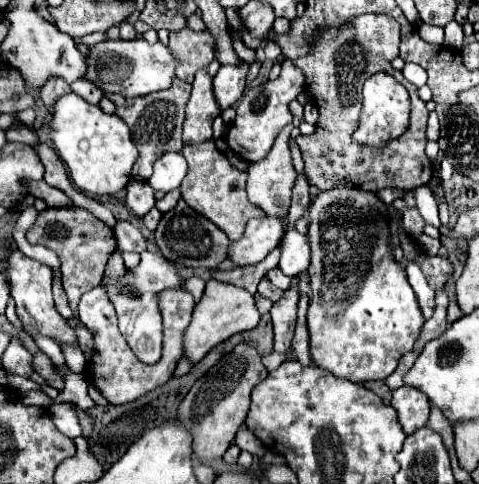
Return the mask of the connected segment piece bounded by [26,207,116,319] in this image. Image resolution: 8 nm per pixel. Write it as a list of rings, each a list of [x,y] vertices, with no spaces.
[[[70,207],[68,211],[56,211],[56,209],[46,209],[38,213],[36,223],[28,229],[26,239],[30,243],[40,243],[48,249],[52,249],[60,263],[62,263],[62,283],[64,291],[68,295],[68,305],[74,311],[74,319],[78,319],[78,301],[84,291],[90,291],[102,281],[104,275],[104,263],[108,257],[116,251],[116,237],[114,231],[96,219],[92,213],[80,207]]]

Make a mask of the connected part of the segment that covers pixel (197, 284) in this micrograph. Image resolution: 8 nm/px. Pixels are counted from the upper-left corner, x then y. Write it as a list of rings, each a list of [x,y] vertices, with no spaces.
[[[186,277],[186,279],[182,279],[184,283],[184,289],[188,289],[188,293],[192,293],[192,297],[194,297],[194,301],[196,303],[200,303],[200,299],[202,299],[202,295],[204,295],[204,285],[206,285],[206,281],[204,279],[200,279],[200,277]]]

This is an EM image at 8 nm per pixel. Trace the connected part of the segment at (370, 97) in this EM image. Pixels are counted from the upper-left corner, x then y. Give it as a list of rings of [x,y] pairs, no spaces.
[[[374,73],[362,89],[362,113],[360,113],[360,123],[358,129],[352,133],[354,143],[368,145],[374,149],[386,147],[390,139],[400,137],[408,129],[408,119],[410,119],[410,97],[408,91],[388,73]]]

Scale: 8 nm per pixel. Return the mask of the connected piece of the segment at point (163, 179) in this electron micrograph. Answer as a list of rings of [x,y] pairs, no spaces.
[[[164,153],[156,163],[154,163],[154,173],[148,179],[148,185],[154,191],[172,191],[178,189],[182,179],[186,177],[188,165],[182,153]]]

